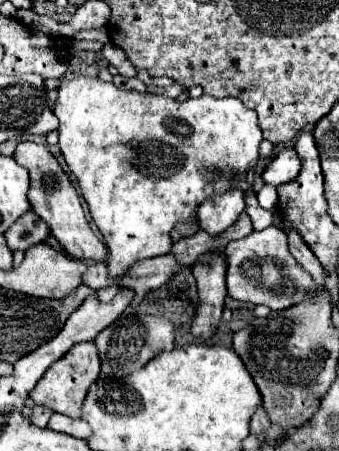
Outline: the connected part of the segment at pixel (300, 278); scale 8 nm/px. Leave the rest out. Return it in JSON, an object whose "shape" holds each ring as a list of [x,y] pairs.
{"shape":[[[267,227],[253,231],[251,235],[231,241],[225,247],[227,255],[227,291],[229,297],[253,305],[267,305],[273,311],[281,311],[303,303],[311,295],[321,295],[313,277],[301,269],[295,257],[287,249],[287,237],[279,227]]]}

